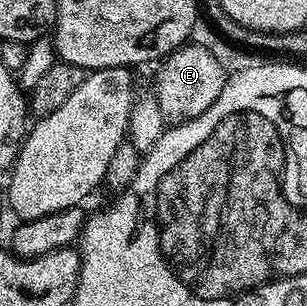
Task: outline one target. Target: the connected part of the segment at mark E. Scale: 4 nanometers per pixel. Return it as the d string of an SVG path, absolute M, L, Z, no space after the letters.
M194 44L182 45L157 66L158 78L154 81L152 92L160 103L160 115L164 115L170 125L179 125L182 121L196 119L196 115L204 115L204 111L220 99L220 91L228 76L228 69L218 62L212 50Z

